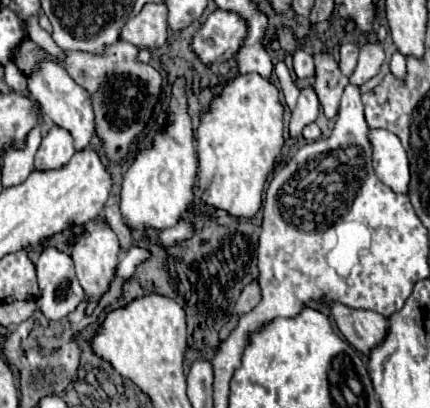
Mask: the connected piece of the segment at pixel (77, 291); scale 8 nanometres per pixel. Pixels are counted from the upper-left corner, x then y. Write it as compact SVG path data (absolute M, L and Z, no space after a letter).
M46 246L36 262L38 284L42 296L38 298L38 308L48 320L60 320L68 316L84 298L76 270L70 254L58 250L56 246Z

